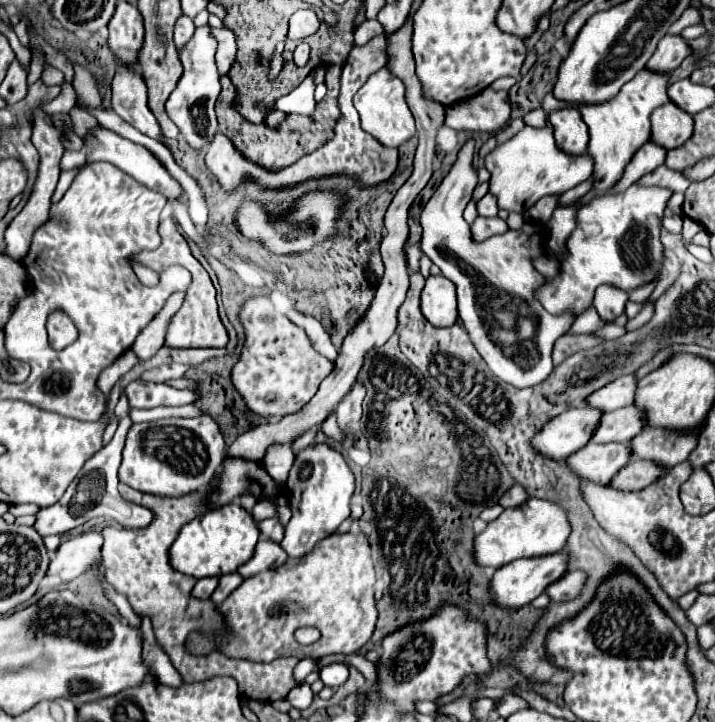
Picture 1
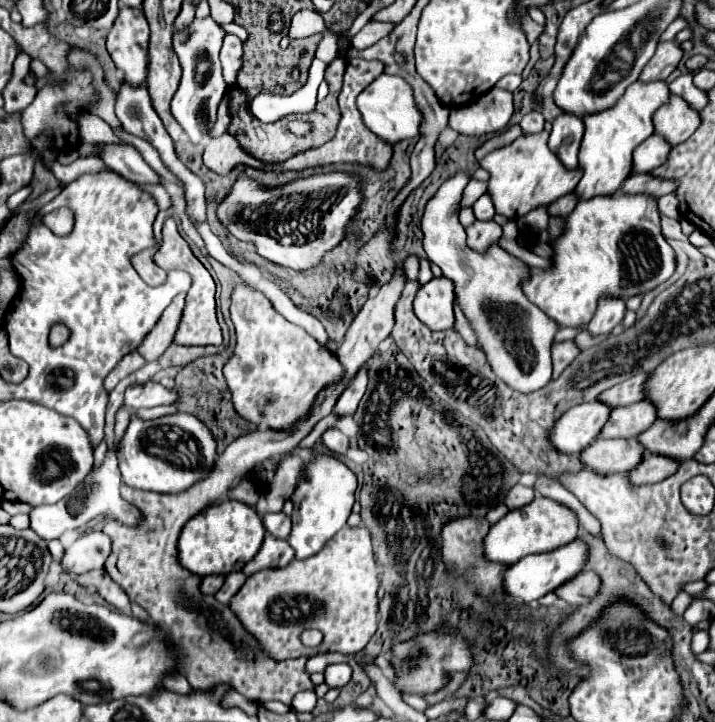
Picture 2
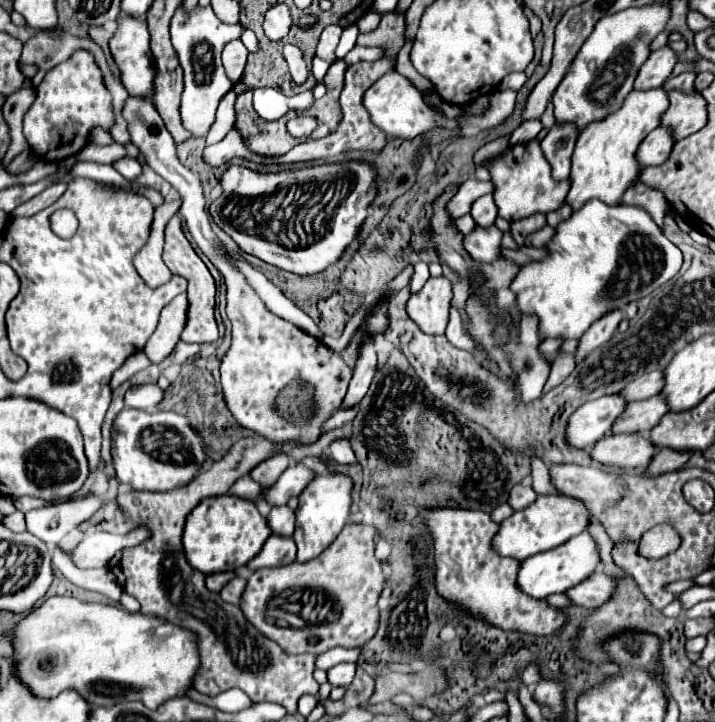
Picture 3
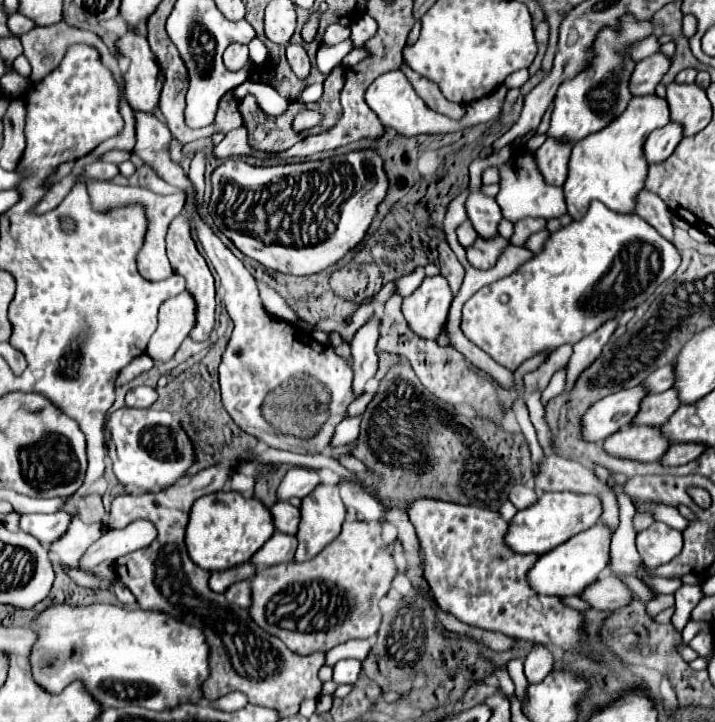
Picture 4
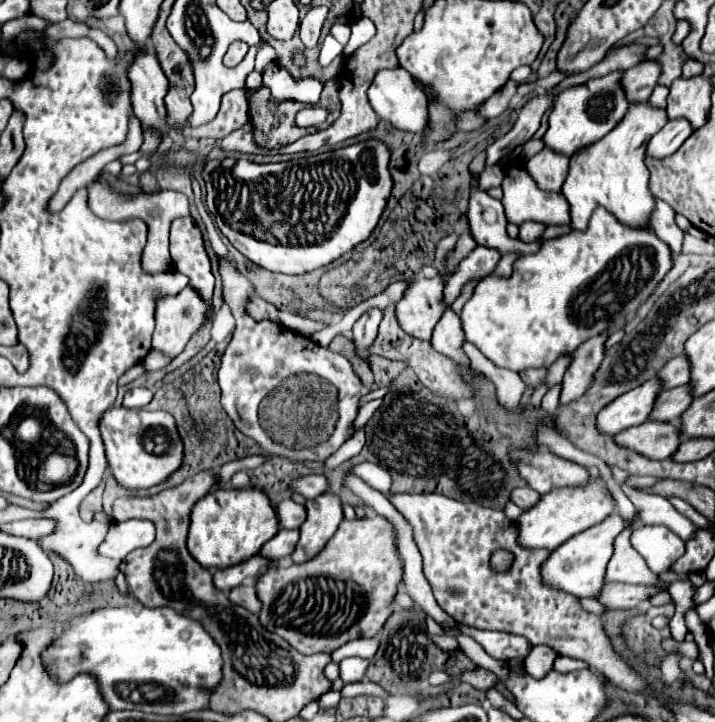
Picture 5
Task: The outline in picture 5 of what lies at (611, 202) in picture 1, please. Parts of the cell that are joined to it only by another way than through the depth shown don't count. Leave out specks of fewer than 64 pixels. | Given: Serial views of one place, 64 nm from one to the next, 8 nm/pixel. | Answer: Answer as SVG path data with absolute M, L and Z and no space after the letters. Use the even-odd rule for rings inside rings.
M598 206L586 230L570 230L558 238L544 240L536 254L520 256L520 260L516 260L510 278L488 276L480 280L472 298L464 304L462 330L466 340L478 346L478 350L500 368L520 372L526 368L550 366L560 354L572 352L584 340L636 312L672 266L672 250L650 228L626 226Z

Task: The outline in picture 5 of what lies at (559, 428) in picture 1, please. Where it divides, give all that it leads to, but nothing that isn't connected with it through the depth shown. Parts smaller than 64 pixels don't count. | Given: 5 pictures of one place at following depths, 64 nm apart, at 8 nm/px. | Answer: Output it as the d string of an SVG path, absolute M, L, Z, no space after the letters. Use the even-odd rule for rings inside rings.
M656 378L620 394L612 402L608 402L598 414L596 414L596 430L600 434L618 434L630 426L642 424L650 408L654 404L656 394L660 392L660 382Z

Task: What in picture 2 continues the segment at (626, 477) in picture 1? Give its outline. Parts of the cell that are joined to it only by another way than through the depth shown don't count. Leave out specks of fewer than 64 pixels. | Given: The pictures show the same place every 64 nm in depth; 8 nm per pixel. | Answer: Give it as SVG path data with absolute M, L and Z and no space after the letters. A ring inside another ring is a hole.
M644 452L642 462L628 472L628 482L634 486L654 484L654 482L664 480L666 476L672 476L672 472L676 472L676 468L678 468L676 460L666 460L666 456L656 456L656 454Z

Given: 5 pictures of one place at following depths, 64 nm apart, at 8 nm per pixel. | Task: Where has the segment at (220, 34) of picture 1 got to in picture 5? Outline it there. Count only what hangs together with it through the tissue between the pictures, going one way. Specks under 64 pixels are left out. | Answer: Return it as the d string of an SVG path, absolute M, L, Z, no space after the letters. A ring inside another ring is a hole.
M233 42L230 48L228 48L226 56L224 56L224 66L228 66L228 68L238 66L244 60L246 52L248 52L248 44L244 42Z

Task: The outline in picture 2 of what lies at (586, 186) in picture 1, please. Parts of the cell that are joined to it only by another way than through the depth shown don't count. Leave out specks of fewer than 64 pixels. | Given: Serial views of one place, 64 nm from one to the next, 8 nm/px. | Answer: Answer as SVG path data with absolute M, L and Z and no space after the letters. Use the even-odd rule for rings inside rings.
M570 192L570 194L566 194L566 196L562 196L560 200L554 200L554 202L550 204L550 216L568 216L568 212L570 212L578 202L580 202L580 200L578 200L578 194Z

